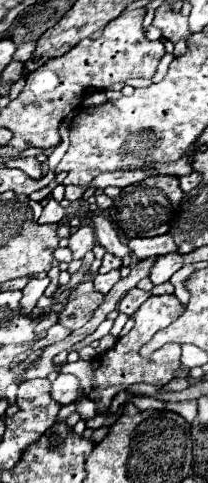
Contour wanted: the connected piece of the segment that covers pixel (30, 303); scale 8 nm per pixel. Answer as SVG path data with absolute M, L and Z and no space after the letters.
M43 277L43 279L31 279L27 283L27 287L23 289L23 299L21 299L21 315L27 315L33 311L37 299L43 295L43 291L47 289L49 285L49 277Z

